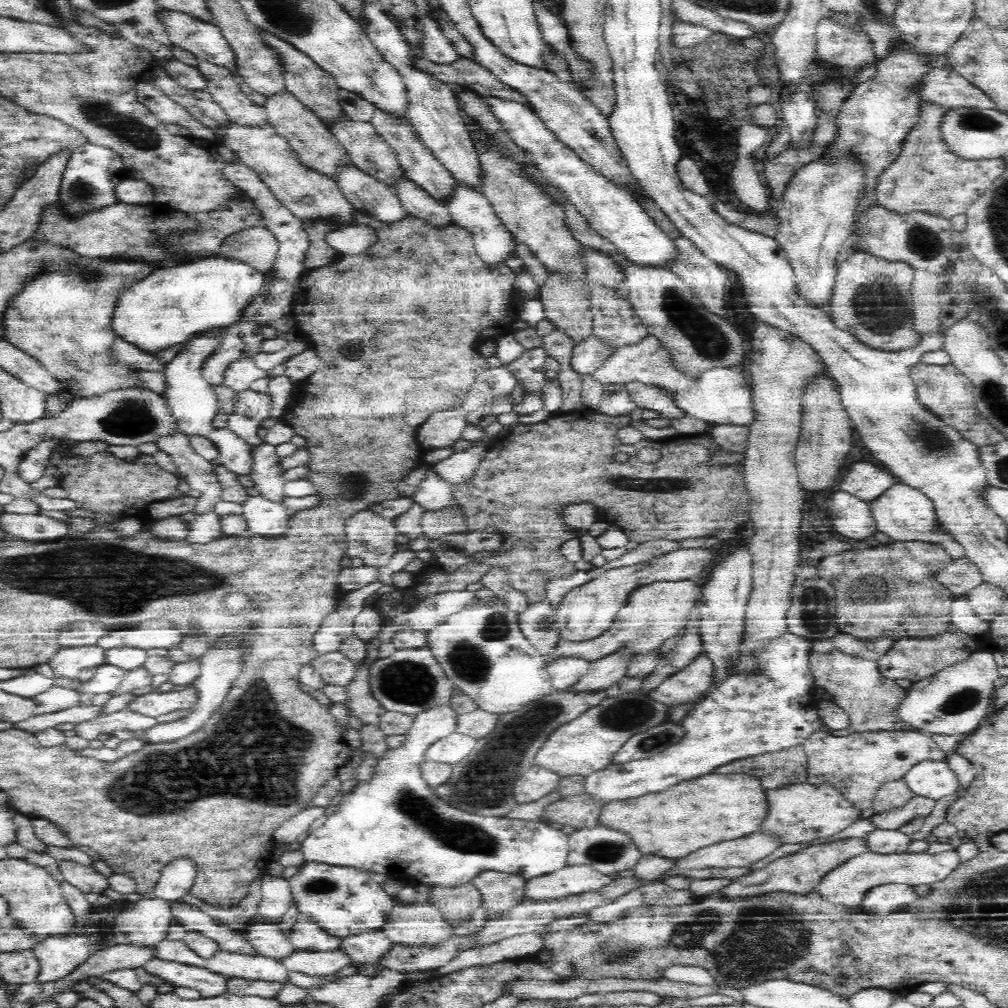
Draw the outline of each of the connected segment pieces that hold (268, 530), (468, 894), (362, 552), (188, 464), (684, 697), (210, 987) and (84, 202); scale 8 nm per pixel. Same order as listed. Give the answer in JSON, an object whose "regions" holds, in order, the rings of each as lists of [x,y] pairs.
{"regions":[[[[262,496],[252,497],[243,504],[243,517],[248,523],[250,536],[279,539],[291,529],[293,511]]],[[[472,883],[460,888],[433,888],[430,903],[442,913],[442,919],[449,925],[466,924],[473,912],[482,908],[480,892]]],[[[366,509],[344,520],[347,555],[363,559],[365,565],[383,567],[398,551],[397,528],[393,519],[384,518]]],[[[185,433],[173,434],[161,438],[157,443],[159,450],[171,456],[177,470],[188,477],[189,486],[201,492],[193,512],[209,513],[214,511],[214,506],[218,502],[222,502],[223,486],[217,473],[217,466],[192,448],[189,437]]],[[[704,652],[698,654],[684,670],[664,679],[649,695],[665,705],[688,702],[702,696],[712,682],[712,666]]],[[[152,958],[140,968],[169,980],[173,985],[194,988],[204,998],[212,998],[228,990],[228,980],[223,974],[204,967]]],[[[90,142],[78,146],[70,151],[68,162],[58,186],[56,198],[56,215],[60,221],[78,221],[80,217],[108,209],[120,203],[115,193],[122,178],[129,175],[123,165],[120,155],[108,147],[98,146]]]]}

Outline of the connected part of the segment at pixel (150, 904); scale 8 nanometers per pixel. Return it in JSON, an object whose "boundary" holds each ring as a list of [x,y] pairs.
{"boundary":[[[160,898],[140,900],[134,906],[117,915],[112,924],[116,945],[132,945],[135,947],[154,947],[168,936],[168,928],[176,923],[172,912],[172,902]]]}

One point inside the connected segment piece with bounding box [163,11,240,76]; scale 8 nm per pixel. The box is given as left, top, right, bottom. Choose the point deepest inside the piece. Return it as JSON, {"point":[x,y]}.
{"point":[207,42]}

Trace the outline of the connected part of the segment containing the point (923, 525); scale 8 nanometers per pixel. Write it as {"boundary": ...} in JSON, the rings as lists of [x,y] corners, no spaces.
{"boundary":[[[897,482],[891,489],[876,501],[869,503],[872,516],[876,519],[880,532],[884,532],[895,541],[918,541],[937,544],[944,549],[952,561],[966,559],[964,546],[943,528],[939,521],[935,502],[921,489],[912,488],[909,484]]]}

